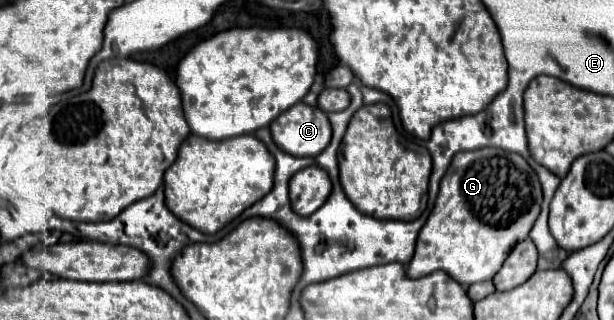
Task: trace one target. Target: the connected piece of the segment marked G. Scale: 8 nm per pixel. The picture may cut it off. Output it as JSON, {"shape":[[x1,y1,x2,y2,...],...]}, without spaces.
{"shape":[[499,148,457,152,445,176,441,178,435,206,417,236,415,254,407,264,407,278,421,278,421,276,427,276,429,272,443,270,461,286,471,286,475,282,491,280,501,268,501,264,505,262,505,258,509,256,511,248,519,240,527,238,541,210,541,202,543,202,541,184,533,168,519,154,505,152]]}

